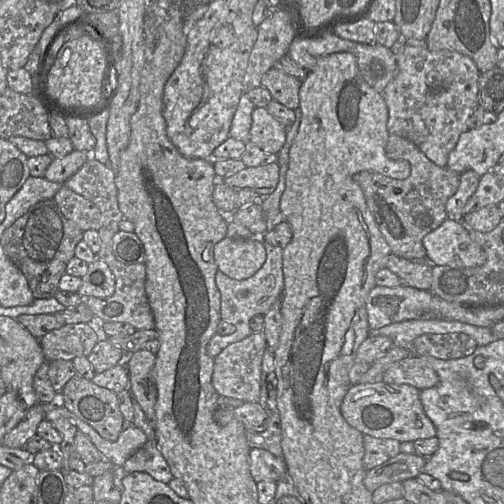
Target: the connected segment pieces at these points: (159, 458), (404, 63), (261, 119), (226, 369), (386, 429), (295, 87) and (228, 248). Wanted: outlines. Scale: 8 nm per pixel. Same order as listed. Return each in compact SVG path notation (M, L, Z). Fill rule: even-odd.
M148 440L123 464L126 473L145 472L157 481L168 484L173 478L169 465L160 452L156 440Z
M402 39L390 49L396 57L398 71L382 92L388 109L387 131L408 139L435 165L446 167L450 152L459 136L469 130L467 120L478 106L480 72L470 57L453 50L430 51L425 40Z
M254 108L249 141L267 154L278 154L286 137L287 129L266 108Z
M263 331L234 342L224 348L215 358L212 385L222 397L230 397L243 402L259 402L261 390L262 359L267 348Z
M357 383L347 391L341 414L350 426L364 435L395 439L400 443L432 438L436 436L436 428L424 411L420 391L407 384Z
M271 68L261 80L261 85L271 94L273 100L293 111L299 108L301 81L287 73Z
M226 236L214 246L214 260L218 270L234 280L253 276L266 260L261 237L248 239Z

